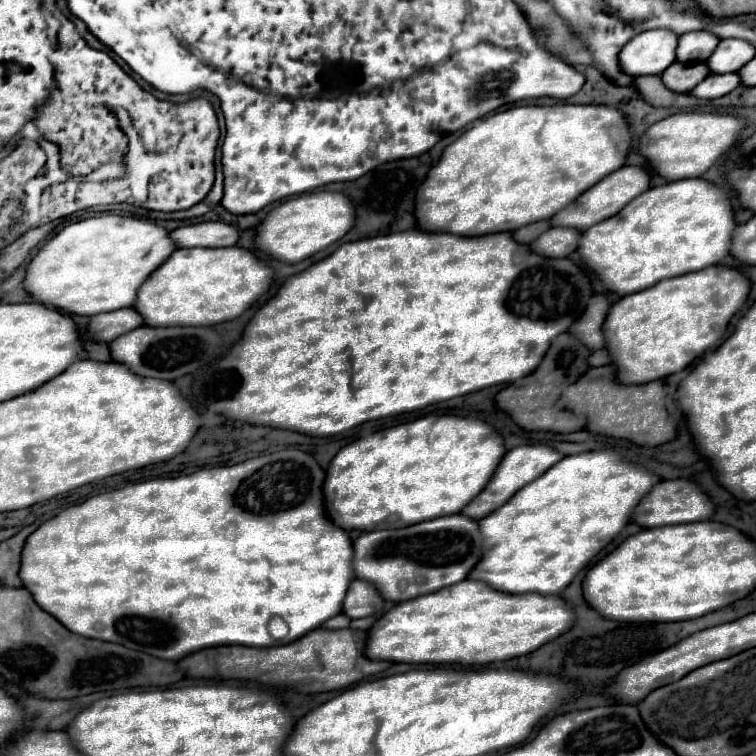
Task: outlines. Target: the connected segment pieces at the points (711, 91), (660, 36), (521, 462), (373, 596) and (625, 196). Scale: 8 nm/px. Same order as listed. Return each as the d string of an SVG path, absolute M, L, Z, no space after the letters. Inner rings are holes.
M711 74L707 80L703 80L697 88L691 90L691 96L701 98L701 100L715 100L739 86L739 74Z
M649 30L637 34L619 52L619 68L629 76L661 74L675 62L677 36L667 30Z
M527 444L527 446L517 446L513 450L509 450L503 460L499 462L499 466L495 468L487 488L483 488L483 492L479 492L479 496L475 500L471 500L471 504L467 504L461 512L463 516L471 516L471 520L481 520L483 516L491 514L493 510L501 508L519 488L527 486L531 480L539 478L543 472L547 472L547 468L551 468L551 464L559 462L563 458L563 454L555 452L553 448L545 446L545 444Z
M353 580L343 600L343 614L349 616L351 620L365 618L379 612L381 606L383 606L383 598L371 584L365 584L363 580Z
M623 166L615 172L611 172L611 176L605 176L599 184L595 184L595 188L589 188L587 192L583 192L583 196L579 196L579 200L573 200L567 208L563 208L559 214L555 214L551 218L551 226L587 230L593 224L615 216L627 202L631 202L635 196L643 194L645 190L649 190L649 174L639 166Z

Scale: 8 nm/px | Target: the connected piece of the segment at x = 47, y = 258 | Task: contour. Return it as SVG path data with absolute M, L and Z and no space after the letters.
M117 214L79 220L43 244L27 264L23 288L35 302L69 316L95 316L99 312L129 308L143 280L147 280L173 250L175 246L169 232L153 222Z

